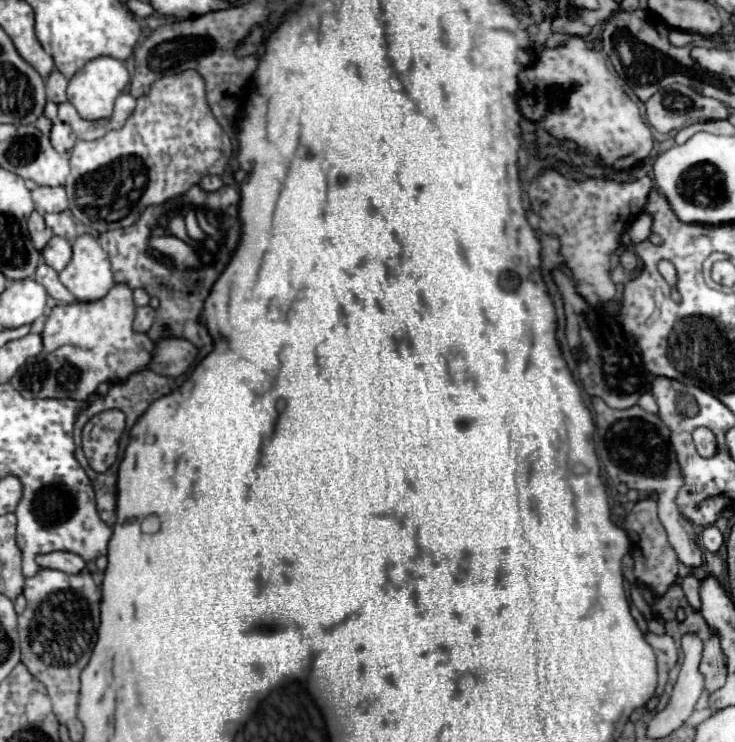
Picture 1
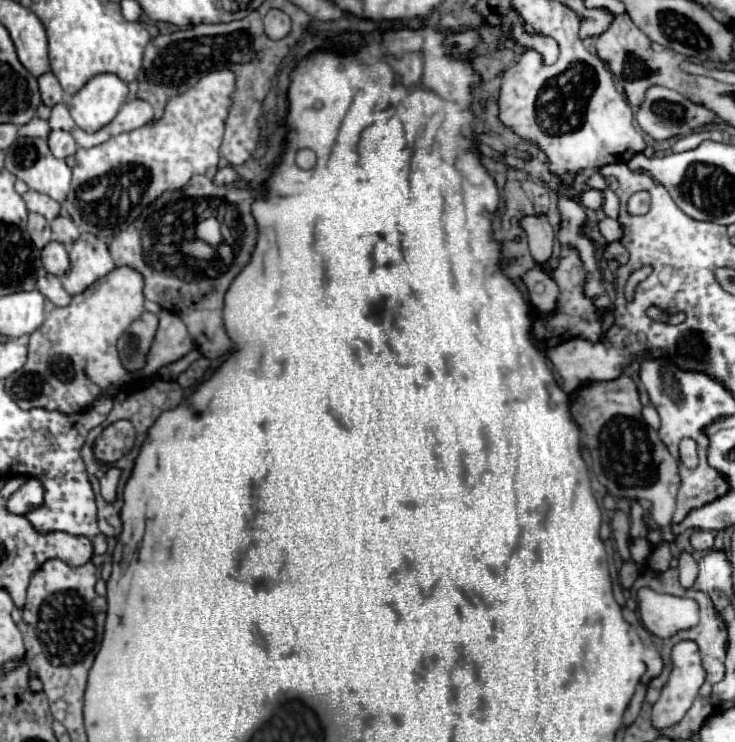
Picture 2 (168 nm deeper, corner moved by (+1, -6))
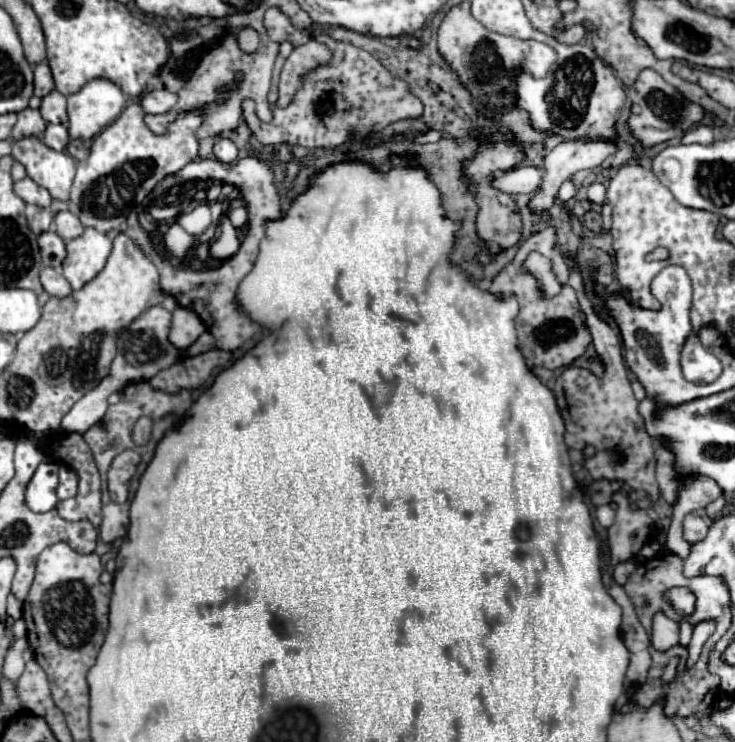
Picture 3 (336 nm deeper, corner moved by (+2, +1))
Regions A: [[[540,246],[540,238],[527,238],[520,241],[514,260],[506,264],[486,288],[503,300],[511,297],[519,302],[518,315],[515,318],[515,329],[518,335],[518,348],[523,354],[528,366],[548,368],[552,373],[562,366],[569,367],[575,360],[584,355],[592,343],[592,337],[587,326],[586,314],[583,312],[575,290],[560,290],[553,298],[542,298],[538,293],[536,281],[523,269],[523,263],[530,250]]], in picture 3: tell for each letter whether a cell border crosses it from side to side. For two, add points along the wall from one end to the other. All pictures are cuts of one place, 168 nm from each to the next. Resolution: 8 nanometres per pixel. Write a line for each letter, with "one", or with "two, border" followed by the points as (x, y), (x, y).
A: one

